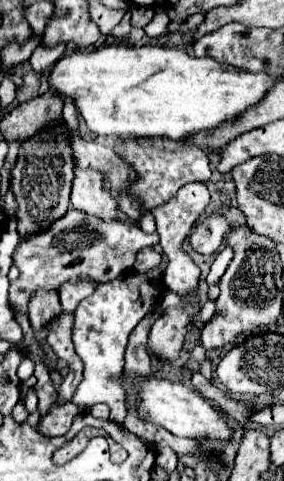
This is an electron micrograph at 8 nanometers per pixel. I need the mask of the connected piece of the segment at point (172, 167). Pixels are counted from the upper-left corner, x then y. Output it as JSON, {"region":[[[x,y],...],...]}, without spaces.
{"region":[[[125,137],[125,139],[121,139],[117,143],[115,149],[139,175],[135,179],[135,183],[131,185],[129,193],[141,201],[141,205],[143,205],[145,211],[155,209],[155,207],[167,203],[171,197],[175,197],[175,193],[183,185],[187,185],[191,181],[203,181],[205,183],[211,177],[209,159],[197,147],[183,147],[179,151],[171,153],[171,151],[163,151],[163,149],[157,149],[157,147],[151,147],[151,145],[139,145],[131,137]]]}

